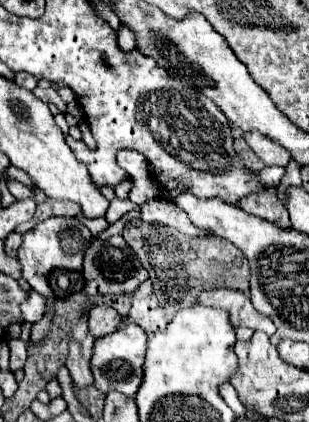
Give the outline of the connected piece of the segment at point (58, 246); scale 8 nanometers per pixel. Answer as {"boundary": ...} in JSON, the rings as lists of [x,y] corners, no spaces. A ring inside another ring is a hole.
{"boundary":[[[49,218],[49,220],[39,222],[35,228],[27,230],[23,234],[23,244],[19,250],[19,262],[21,262],[23,278],[29,282],[29,286],[35,292],[39,292],[47,300],[47,308],[45,308],[43,318],[31,326],[29,344],[33,342],[33,346],[37,346],[37,344],[45,342],[45,338],[49,336],[49,328],[51,328],[51,320],[53,320],[53,302],[55,302],[55,294],[49,286],[49,274],[53,270],[81,272],[83,270],[83,254],[85,254],[89,242],[91,242],[89,228],[83,226],[75,218]]]}

